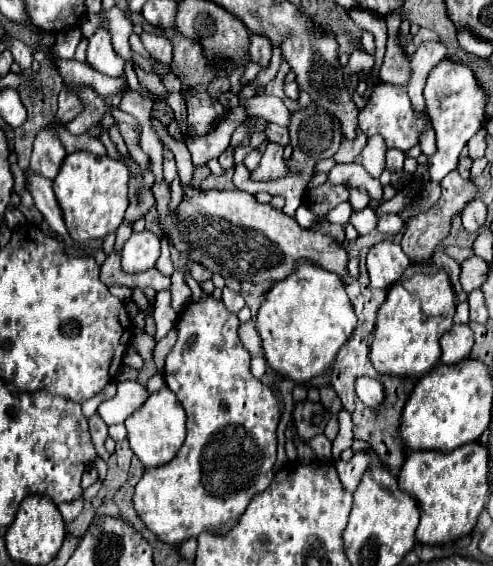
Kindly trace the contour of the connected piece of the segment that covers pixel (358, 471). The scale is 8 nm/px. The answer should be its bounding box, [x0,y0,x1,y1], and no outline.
[337,450,377,492]

